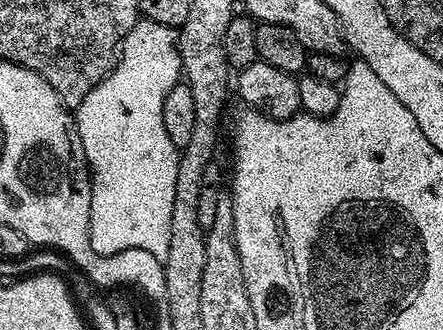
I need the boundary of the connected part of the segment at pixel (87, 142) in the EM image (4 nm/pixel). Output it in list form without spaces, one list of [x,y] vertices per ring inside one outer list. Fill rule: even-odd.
[[[142,17],[136,21],[132,28],[124,37],[124,41],[118,50],[118,60],[115,68],[102,83],[96,88],[92,88],[90,94],[82,101],[74,116],[76,126],[79,129],[79,138],[82,139],[84,148],[84,158],[88,161],[88,172],[92,179],[92,198],[90,199],[90,243],[94,251],[103,257],[114,257],[127,254],[129,251],[141,249],[149,251],[154,258],[163,261],[170,245],[170,218],[173,214],[174,187],[168,187],[168,145],[172,141],[170,135],[166,135],[166,123],[162,123],[162,107],[165,105],[166,95],[179,84],[183,69],[181,67],[180,52],[177,49],[177,35],[179,30],[171,25],[160,24],[156,20]]]

